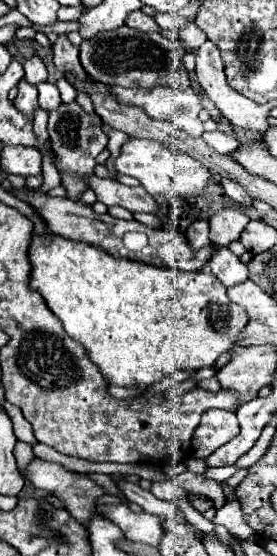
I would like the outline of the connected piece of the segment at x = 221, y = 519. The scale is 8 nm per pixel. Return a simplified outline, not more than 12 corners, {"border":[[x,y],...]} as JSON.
{"border":[[222,483],[228,503],[212,521],[238,539],[256,539],[244,523],[238,497]]}

